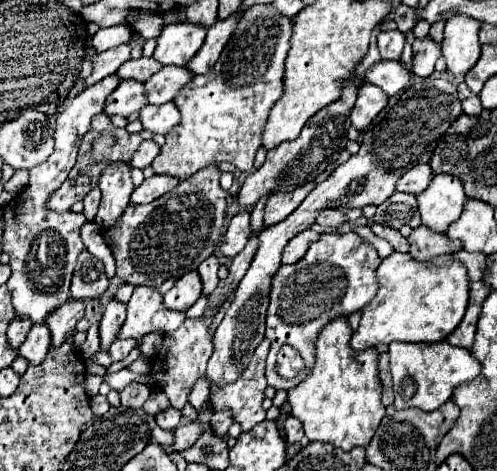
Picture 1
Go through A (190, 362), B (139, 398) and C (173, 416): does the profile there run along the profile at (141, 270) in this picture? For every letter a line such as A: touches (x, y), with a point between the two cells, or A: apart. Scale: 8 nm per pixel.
A: apart
B: apart
C: apart

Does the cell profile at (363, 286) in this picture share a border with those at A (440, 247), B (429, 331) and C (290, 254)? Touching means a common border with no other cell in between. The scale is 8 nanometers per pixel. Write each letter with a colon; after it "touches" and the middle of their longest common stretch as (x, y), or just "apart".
A: apart
B: touches (377, 284)
C: touches (304, 254)

